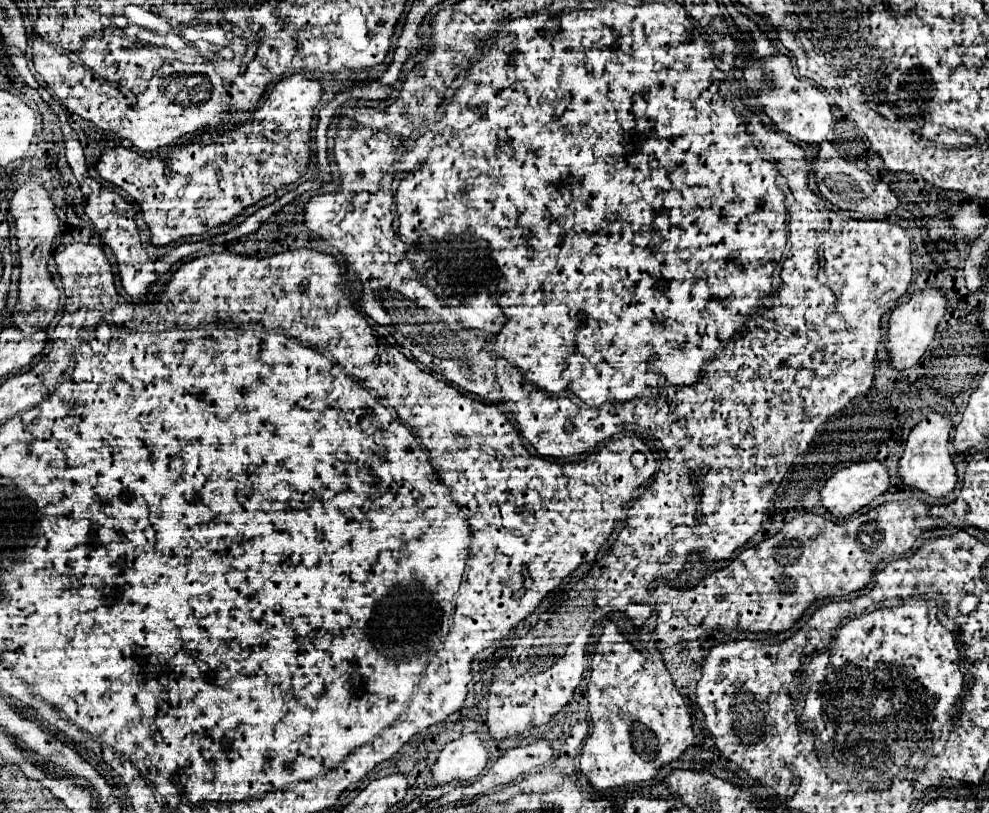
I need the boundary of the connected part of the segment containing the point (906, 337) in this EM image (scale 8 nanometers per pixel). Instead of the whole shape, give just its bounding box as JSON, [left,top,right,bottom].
[885,288,947,370]

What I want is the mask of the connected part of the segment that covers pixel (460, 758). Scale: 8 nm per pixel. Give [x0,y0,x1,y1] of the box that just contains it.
[431,734,487,786]

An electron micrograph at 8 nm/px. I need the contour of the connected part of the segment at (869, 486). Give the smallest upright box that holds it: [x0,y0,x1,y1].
[819,462,889,520]

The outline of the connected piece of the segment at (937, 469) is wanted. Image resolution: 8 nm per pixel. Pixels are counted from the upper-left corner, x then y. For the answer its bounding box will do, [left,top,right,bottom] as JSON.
[899,414,957,498]

